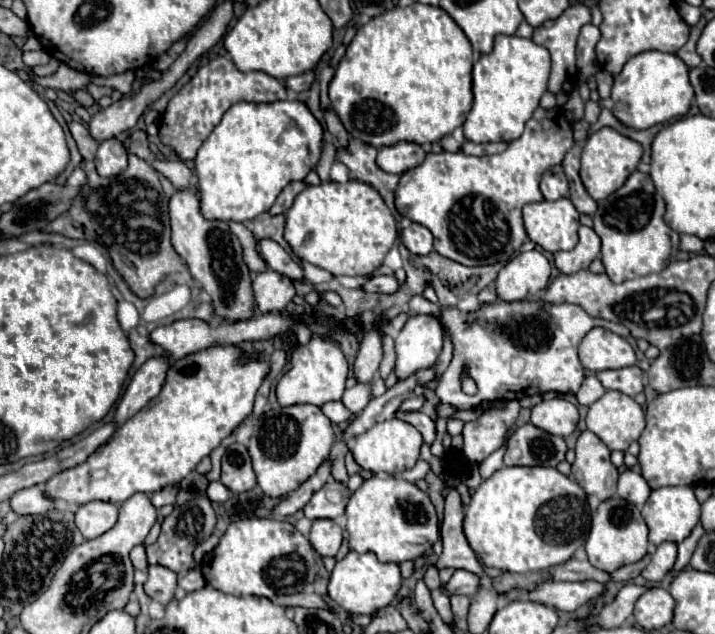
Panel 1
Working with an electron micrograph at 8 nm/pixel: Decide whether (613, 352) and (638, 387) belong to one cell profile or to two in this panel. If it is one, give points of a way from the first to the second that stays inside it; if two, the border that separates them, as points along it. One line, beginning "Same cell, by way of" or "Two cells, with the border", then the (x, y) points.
Two cells, with the border (597, 374), (600, 371), (623, 369), (624, 367), (630, 367), (630, 365), (637, 364)

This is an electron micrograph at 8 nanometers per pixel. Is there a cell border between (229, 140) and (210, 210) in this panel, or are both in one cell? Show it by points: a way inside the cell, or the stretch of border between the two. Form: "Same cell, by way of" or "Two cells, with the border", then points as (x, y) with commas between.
Same cell, by way of (217, 163), (215, 194)

